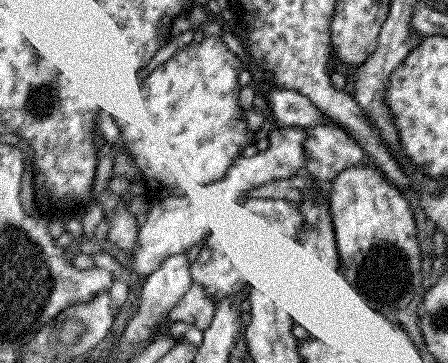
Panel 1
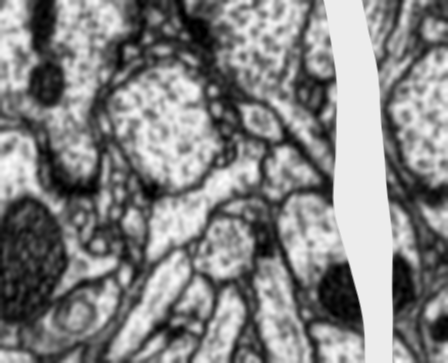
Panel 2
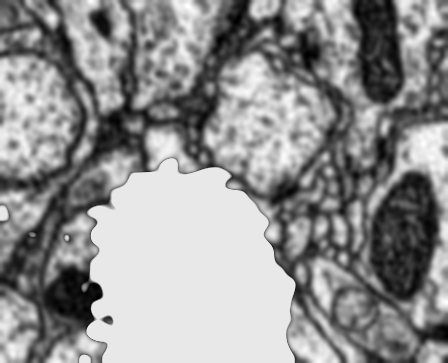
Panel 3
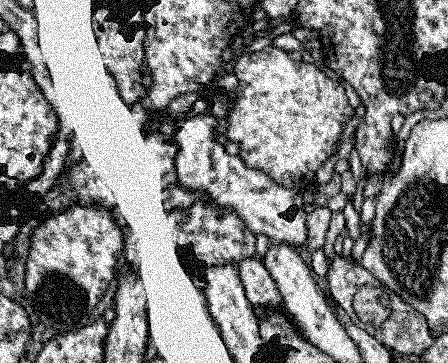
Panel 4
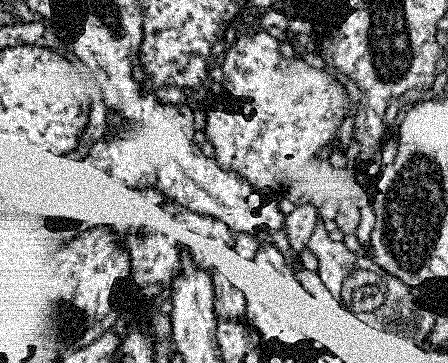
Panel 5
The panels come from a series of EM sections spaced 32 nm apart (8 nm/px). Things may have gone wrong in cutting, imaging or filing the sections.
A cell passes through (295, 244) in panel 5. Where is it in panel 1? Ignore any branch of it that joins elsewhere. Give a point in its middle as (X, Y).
(121, 231)

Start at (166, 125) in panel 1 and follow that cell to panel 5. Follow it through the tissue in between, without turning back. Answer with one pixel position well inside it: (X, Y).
(271, 122)

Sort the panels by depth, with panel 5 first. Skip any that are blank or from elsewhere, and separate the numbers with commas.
5, 3, 4, 2, 1

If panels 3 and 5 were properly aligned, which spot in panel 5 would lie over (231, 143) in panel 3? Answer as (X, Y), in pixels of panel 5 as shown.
(235, 136)

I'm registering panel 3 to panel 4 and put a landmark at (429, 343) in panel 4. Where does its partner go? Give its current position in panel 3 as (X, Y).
(413, 348)

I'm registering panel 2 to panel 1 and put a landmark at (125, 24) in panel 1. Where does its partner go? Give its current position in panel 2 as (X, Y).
(74, 52)

